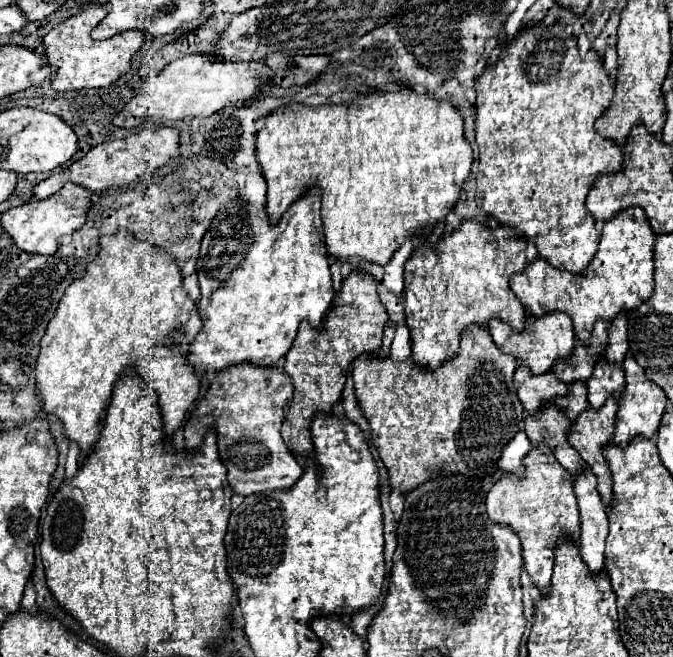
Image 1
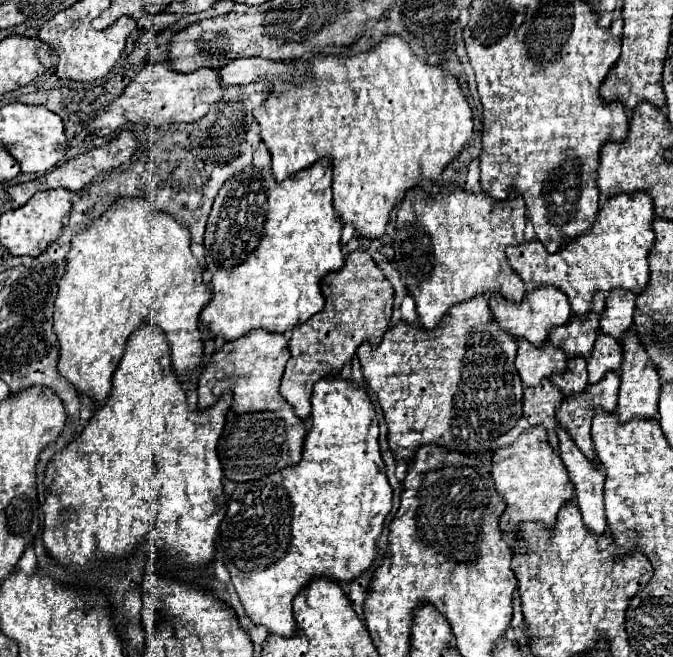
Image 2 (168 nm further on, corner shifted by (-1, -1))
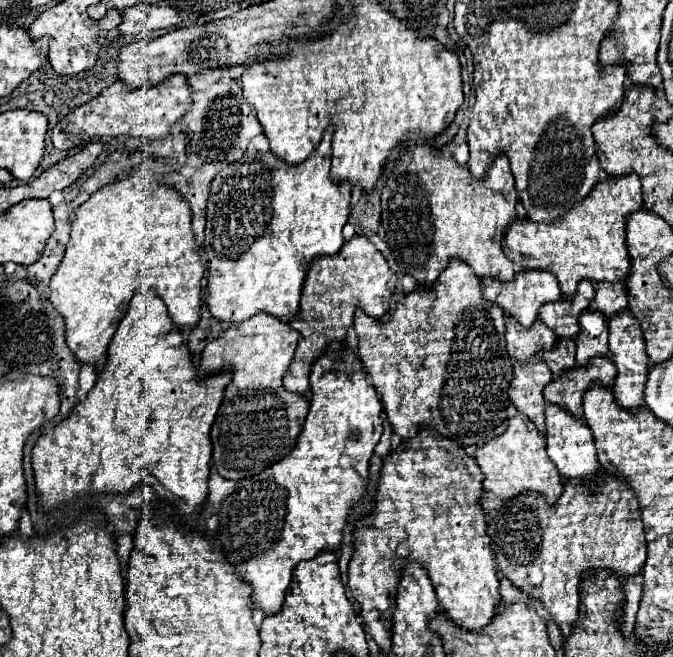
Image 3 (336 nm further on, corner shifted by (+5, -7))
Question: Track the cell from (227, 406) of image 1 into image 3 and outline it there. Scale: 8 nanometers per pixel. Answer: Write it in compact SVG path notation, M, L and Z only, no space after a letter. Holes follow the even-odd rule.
M256 313L254 317L250 317L242 323L228 325L226 331L222 331L216 339L212 339L204 347L200 367L198 367L200 375L220 373L220 371L224 371L224 367L232 367L232 371L234 371L232 381L228 383L228 387L224 391L222 405L218 409L216 421L210 431L212 445L214 445L212 465L224 479L238 481L244 477L252 477L252 475L264 471L266 467L274 465L276 461L280 461L294 449L296 439L302 431L304 417L308 413L308 397L300 395L300 393L288 393L282 385L282 375L286 373L286 369L294 357L298 335L300 333L296 329L290 329L290 321L278 319L270 313Z

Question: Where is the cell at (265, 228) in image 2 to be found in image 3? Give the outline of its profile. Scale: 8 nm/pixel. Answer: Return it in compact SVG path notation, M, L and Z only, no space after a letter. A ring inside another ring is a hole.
M328 127L320 145L298 165L278 161L272 151L246 151L240 161L226 165L212 179L204 251L208 257L208 307L216 319L238 323L260 311L280 319L292 319L300 309L302 283L310 261L342 249L342 227L350 217L352 187L350 183L338 185L330 177L332 133L334 129Z

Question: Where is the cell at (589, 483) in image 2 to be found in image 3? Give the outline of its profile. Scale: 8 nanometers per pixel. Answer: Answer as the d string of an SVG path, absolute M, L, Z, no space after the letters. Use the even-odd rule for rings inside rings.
M548 403L546 405L546 437L548 437L548 457L554 461L554 465L558 467L560 475L564 479L592 479L596 477L600 463L596 457L596 447L594 447L594 437L592 431L586 423L584 417L574 417L570 411L566 413L564 407Z

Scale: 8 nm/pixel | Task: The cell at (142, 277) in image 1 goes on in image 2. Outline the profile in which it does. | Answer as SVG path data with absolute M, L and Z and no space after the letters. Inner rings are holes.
M120 199L88 229L72 239L66 273L60 279L54 301L54 335L58 337L58 373L74 385L78 395L92 401L92 411L102 407L112 389L112 373L116 371L128 337L144 323L154 321L164 331L170 345L170 361L176 379L184 381L202 363L202 335L198 315L210 303L210 289L202 283L202 267L190 251L188 227L172 221L166 213L152 207L150 199Z

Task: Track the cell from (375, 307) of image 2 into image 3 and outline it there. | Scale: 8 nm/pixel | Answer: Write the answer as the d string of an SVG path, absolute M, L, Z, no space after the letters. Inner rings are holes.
M354 235L350 241L344 243L340 253L330 257L316 257L310 263L310 269L306 273L306 281L302 287L302 299L300 299L300 311L324 311L324 317L320 319L308 319L308 321L292 321L292 327L298 329L302 335L298 339L298 347L294 353L294 359L284 373L284 387L292 393L308 393L308 377L310 367L326 347L328 339L342 339L346 331L352 325L354 311L360 307L370 317L380 319L390 309L390 299L396 289L396 273L390 269L386 257L372 245L372 241L366 235Z

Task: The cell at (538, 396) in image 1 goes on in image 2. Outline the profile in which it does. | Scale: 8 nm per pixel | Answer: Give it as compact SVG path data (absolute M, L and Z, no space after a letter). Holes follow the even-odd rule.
M518 343L516 369L524 383L524 387L536 387L542 379L550 379L552 375L560 375L566 371L566 359L548 343L548 347L536 351L530 343Z

